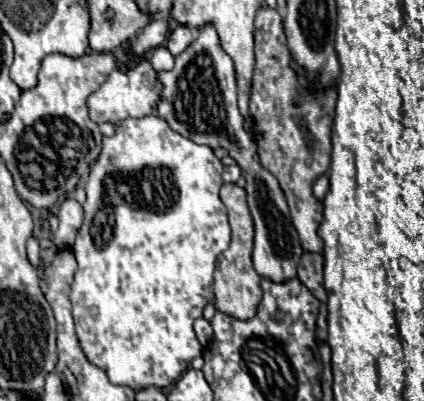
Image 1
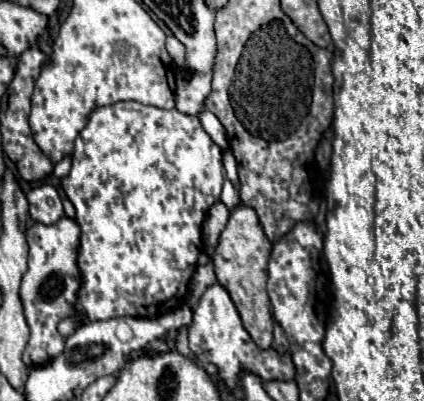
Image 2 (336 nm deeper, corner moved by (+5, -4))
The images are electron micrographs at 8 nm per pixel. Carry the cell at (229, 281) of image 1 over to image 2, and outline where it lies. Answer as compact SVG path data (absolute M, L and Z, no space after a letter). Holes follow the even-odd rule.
M237 206L229 214L229 222L225 230L219 236L217 250L213 254L215 274L219 284L223 284L243 320L245 330L251 334L255 344L263 350L271 348L273 344L273 326L275 320L271 316L271 304L267 296L267 260L273 244L267 240L263 226L259 224L259 218L255 216L253 208Z

